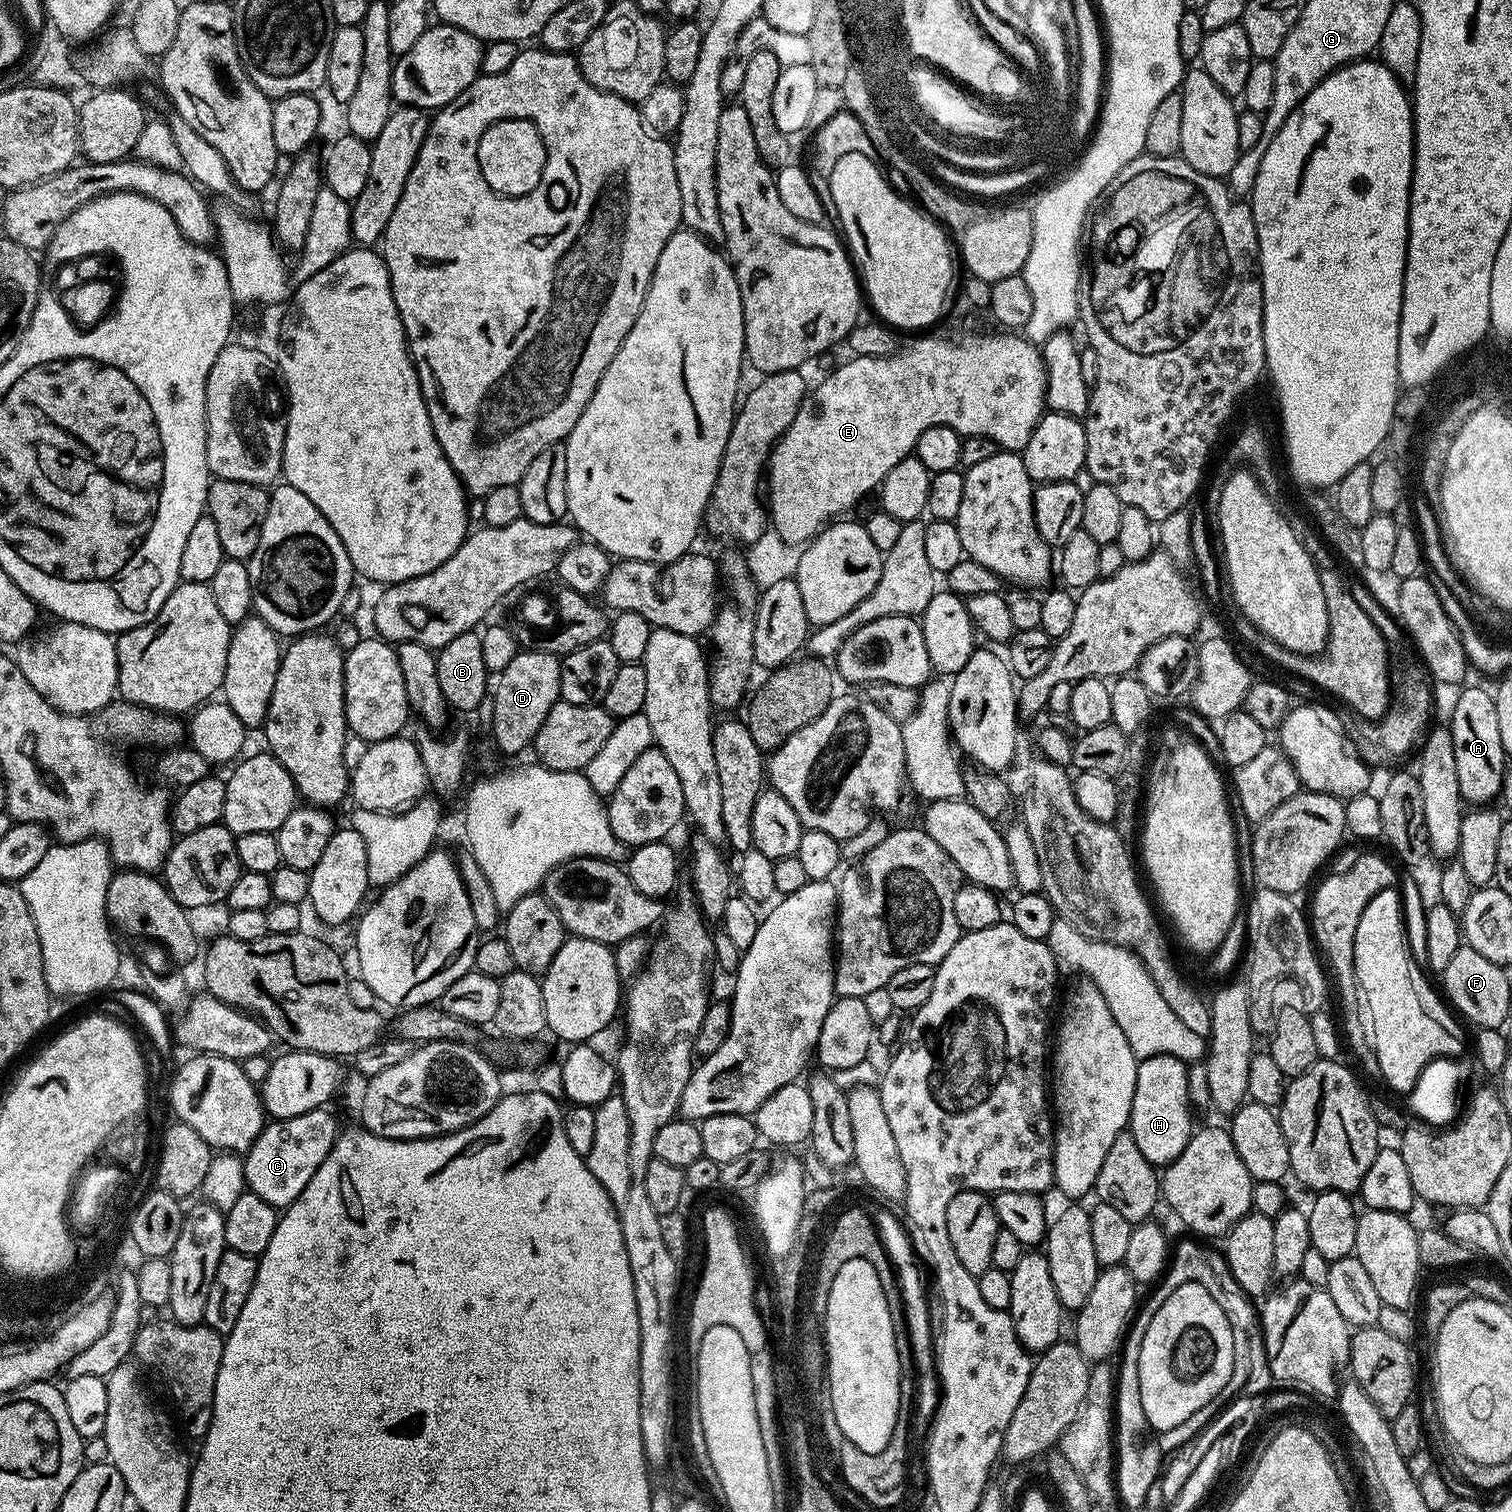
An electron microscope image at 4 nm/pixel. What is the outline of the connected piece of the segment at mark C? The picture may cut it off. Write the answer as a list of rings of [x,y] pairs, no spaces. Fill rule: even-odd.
[[[327,1107],[315,1108],[294,1118],[265,1123],[258,1138],[242,1156],[247,1191],[258,1194],[258,1198],[270,1202],[270,1206],[277,1210],[289,1208],[302,1190],[306,1190],[318,1166],[326,1162],[326,1154],[330,1154],[342,1131],[342,1124],[336,1121],[334,1113],[328,1111]]]

